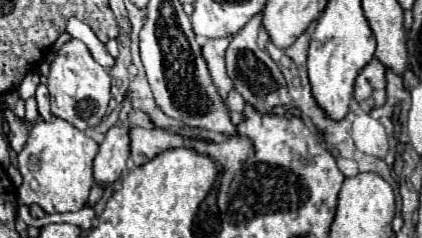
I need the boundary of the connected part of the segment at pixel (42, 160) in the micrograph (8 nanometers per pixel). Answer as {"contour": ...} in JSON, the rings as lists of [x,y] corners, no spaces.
{"contour":[[[54,117],[50,121],[36,121],[30,129],[22,153],[18,155],[18,171],[24,179],[22,187],[18,189],[18,203],[36,203],[46,213],[80,211],[86,205],[88,193],[94,185],[92,161],[96,153],[96,141],[92,141],[86,133],[78,131],[64,119]]]}

